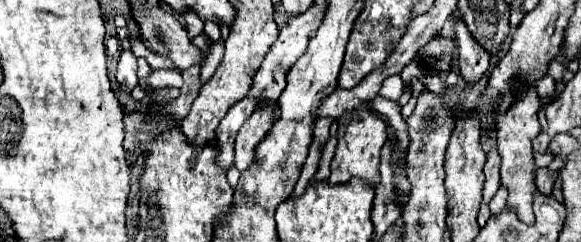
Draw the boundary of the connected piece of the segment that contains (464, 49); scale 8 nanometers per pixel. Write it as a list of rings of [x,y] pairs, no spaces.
[[[457,21],[457,45],[459,45],[459,71],[467,85],[475,85],[489,69],[489,53],[475,43],[465,23]]]

